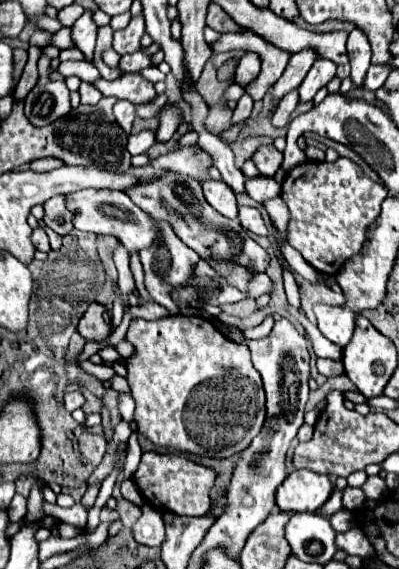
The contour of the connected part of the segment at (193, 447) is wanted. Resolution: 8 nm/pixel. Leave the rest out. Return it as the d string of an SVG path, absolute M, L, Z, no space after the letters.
M166 316L160 320L134 320L126 334L136 354L128 358L128 382L136 402L134 420L138 432L146 434L156 446L176 448L182 452L208 454L226 458L242 452L264 426L266 398L260 374L252 366L246 344L228 340L210 320L202 316Z

